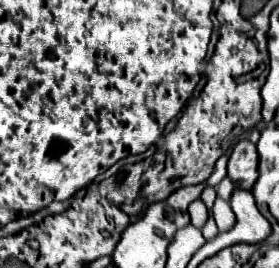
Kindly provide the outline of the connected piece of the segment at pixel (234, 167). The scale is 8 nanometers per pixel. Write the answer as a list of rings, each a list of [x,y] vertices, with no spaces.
[[[250,140],[236,144],[228,160],[228,176],[236,188],[252,190],[258,180],[258,152]]]

